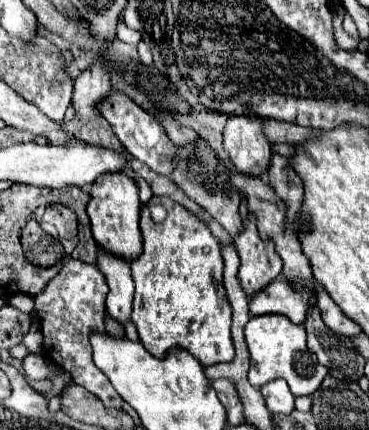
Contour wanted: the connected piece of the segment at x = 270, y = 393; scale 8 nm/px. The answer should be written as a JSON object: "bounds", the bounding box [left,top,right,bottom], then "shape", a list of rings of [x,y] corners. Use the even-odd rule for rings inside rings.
{"bounds":[260,378,294,414],"shape":[[[282,378],[272,380],[272,382],[264,384],[260,388],[260,392],[272,414],[290,414],[294,410],[294,396],[288,390],[286,380],[282,380]]]}

